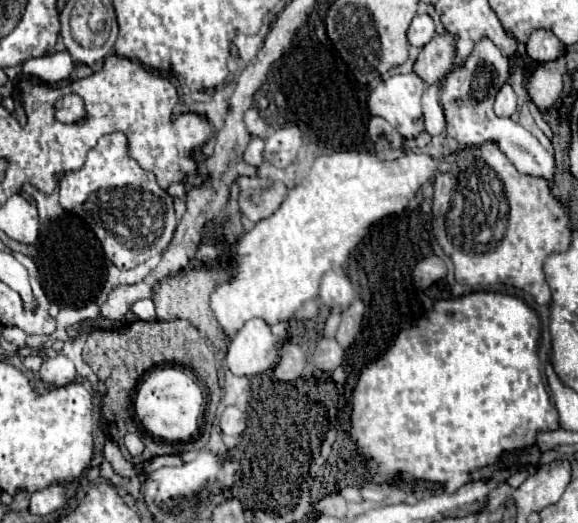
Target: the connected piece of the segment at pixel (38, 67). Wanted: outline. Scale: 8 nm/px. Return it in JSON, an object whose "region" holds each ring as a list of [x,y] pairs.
{"region":[[[67,51],[63,53],[51,53],[43,57],[35,57],[23,63],[23,75],[43,81],[43,83],[57,83],[65,81],[67,75],[71,73],[73,63]]]}

